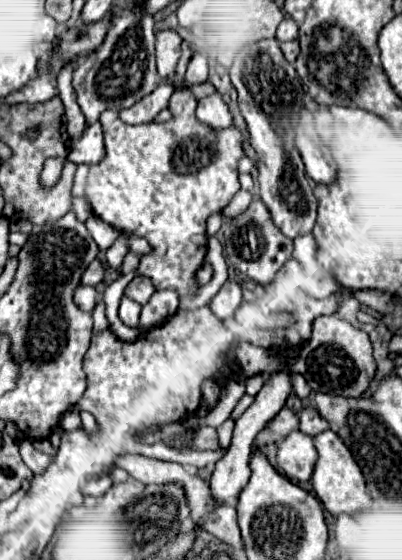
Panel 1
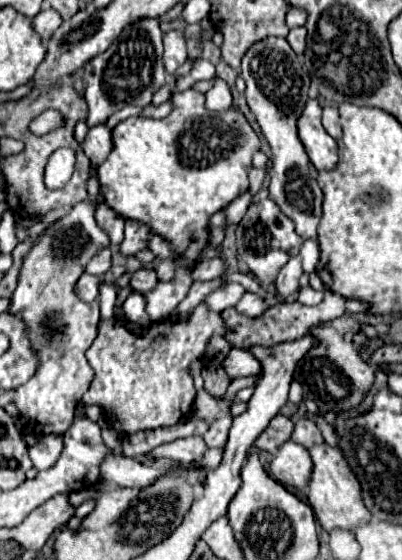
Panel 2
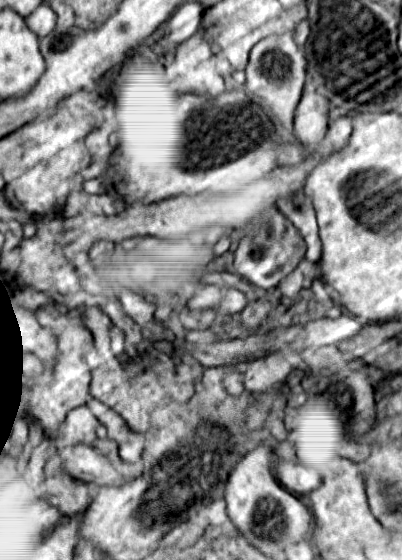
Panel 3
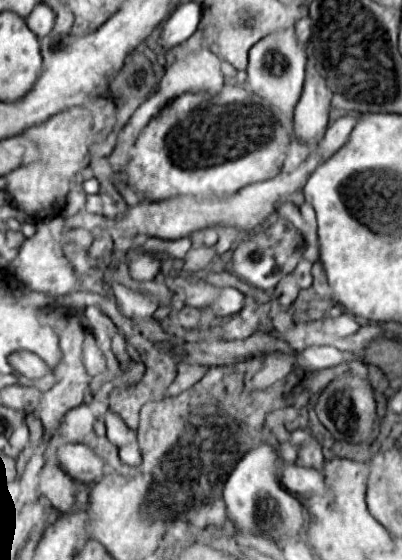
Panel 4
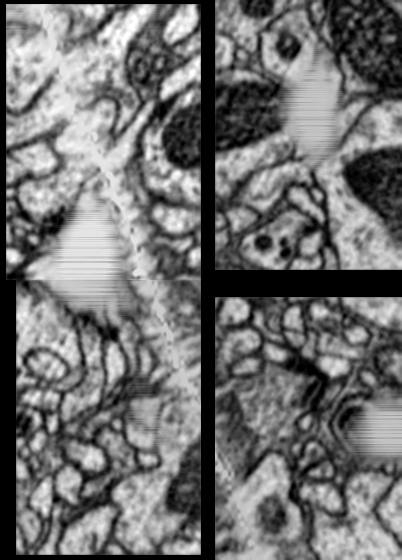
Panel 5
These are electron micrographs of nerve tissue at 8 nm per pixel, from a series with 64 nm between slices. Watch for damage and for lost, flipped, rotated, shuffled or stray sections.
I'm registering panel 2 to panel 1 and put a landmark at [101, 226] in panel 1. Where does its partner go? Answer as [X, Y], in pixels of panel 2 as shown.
[108, 219]

